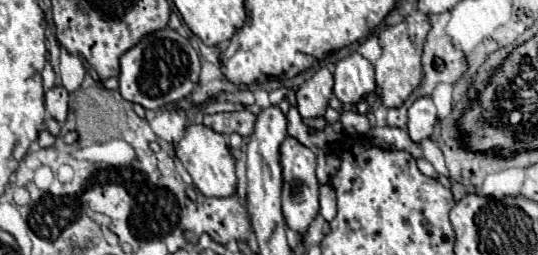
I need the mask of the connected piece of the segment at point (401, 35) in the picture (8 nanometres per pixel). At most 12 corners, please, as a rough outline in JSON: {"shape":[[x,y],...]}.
{"shape":[[429,22],[377,34],[375,80],[383,106],[397,108],[421,84]]}

